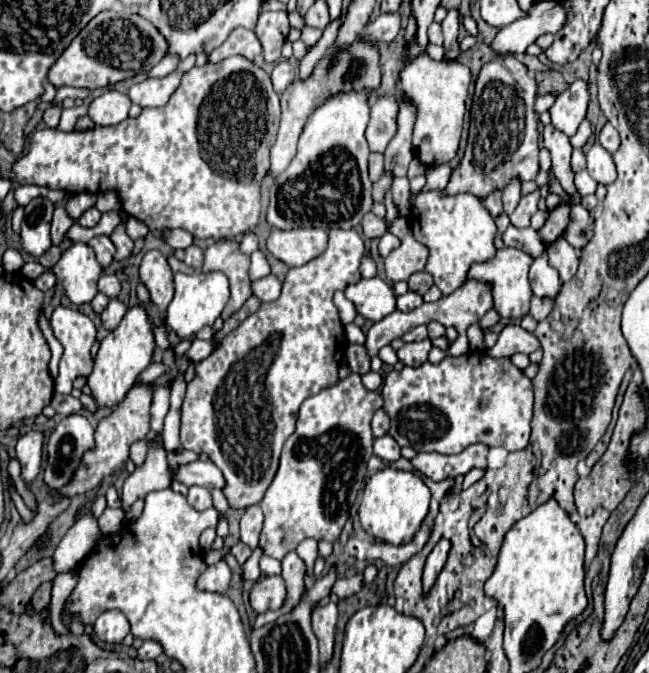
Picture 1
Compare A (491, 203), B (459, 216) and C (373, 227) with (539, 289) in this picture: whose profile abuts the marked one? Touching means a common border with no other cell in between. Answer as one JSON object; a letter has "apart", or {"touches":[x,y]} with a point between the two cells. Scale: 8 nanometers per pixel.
{"A":"apart","B":"apart","C":"apart"}

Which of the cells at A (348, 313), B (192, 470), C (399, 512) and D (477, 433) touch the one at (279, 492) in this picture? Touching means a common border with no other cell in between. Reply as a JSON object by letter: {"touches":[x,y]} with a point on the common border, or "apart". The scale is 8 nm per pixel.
{"A":"apart","B":"apart","C":{"touches":[361,490]},"D":{"touches":[382,399]}}

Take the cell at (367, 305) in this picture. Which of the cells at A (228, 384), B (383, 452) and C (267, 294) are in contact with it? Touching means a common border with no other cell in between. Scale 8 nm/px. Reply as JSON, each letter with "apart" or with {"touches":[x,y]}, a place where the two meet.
{"A":{"touches":[353,283]},"B":"apart","C":"apart"}

